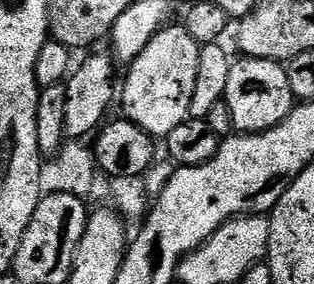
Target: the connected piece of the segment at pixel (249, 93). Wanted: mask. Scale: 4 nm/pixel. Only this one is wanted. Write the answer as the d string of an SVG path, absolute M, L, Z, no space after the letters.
M242 57L239 60L239 63L238 60L231 62L225 97L228 109L232 109L235 132L255 135L280 125L296 106L285 66L276 59Z

